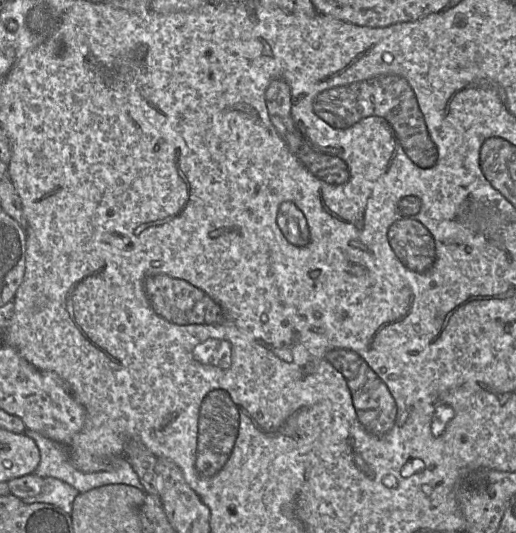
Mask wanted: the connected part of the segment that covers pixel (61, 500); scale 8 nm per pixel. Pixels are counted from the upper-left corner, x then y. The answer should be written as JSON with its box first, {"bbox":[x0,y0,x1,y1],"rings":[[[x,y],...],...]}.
{"bbox":[22,477,79,515],"rings":[[[46,477],[42,492],[33,497],[22,499],[25,503],[48,503],[59,507],[71,515],[73,502],[79,492],[69,484],[53,478]]]}

